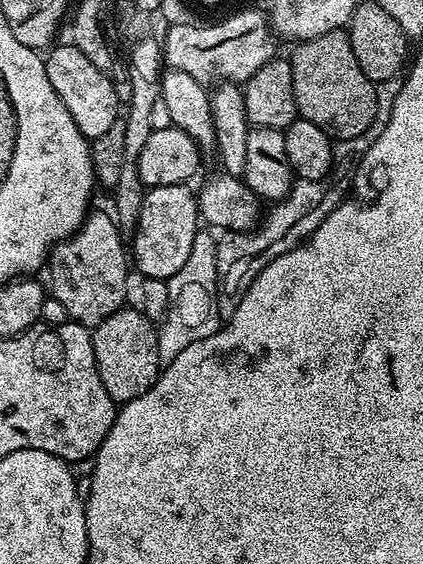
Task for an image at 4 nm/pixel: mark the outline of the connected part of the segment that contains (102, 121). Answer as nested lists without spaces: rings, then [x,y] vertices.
[[[55,44],[46,51],[45,72],[49,76],[49,84],[53,84],[53,92],[61,96],[61,104],[69,108],[69,116],[73,116],[73,124],[83,133],[84,138],[93,140],[113,128],[113,124],[121,118],[121,94],[115,91],[112,75],[101,72],[85,52],[81,52],[74,44],[59,46]]]

